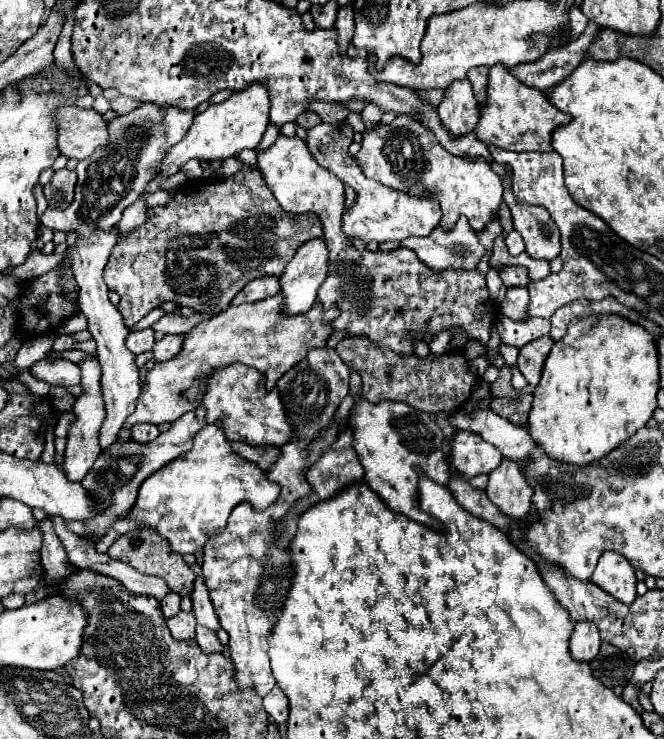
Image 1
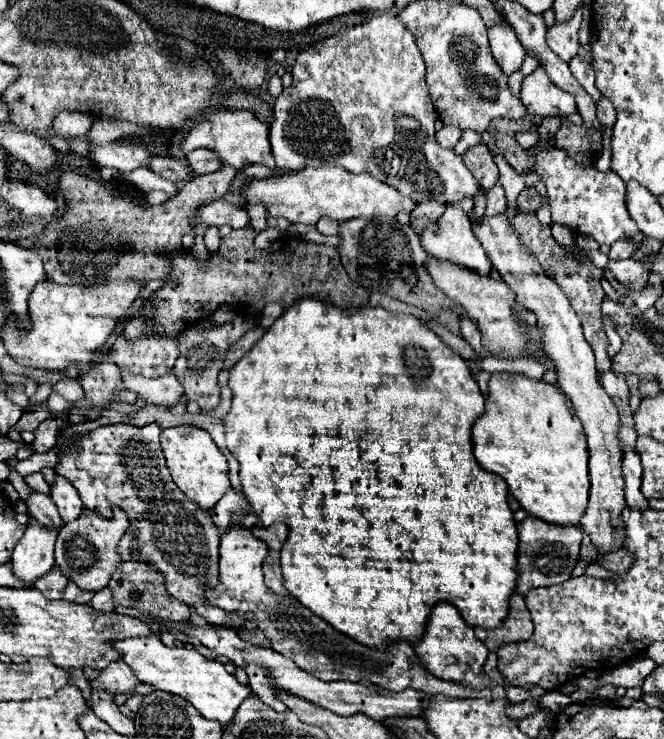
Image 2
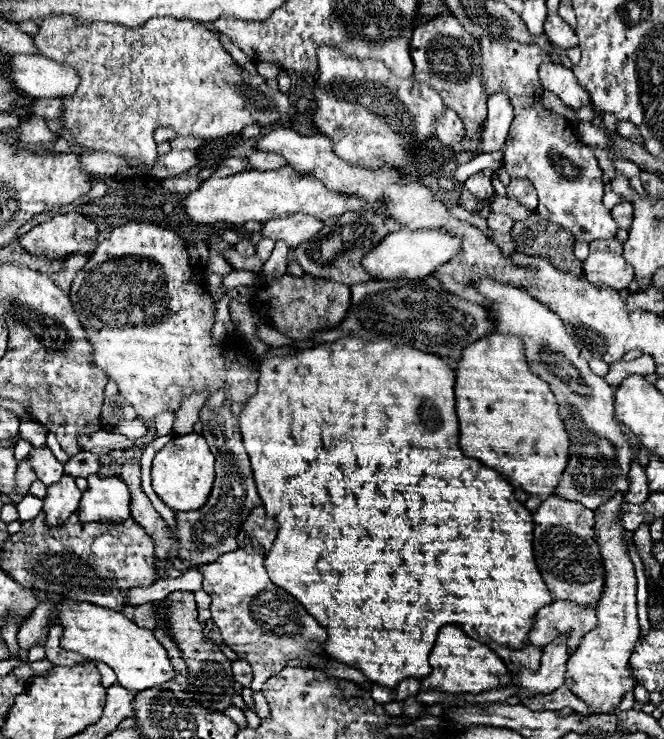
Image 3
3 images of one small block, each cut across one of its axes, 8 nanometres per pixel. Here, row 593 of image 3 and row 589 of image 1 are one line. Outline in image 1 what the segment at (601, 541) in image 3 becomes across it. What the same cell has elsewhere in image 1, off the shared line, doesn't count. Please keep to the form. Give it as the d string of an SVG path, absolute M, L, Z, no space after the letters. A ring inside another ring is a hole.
M604 552L590 580L624 604L632 604L636 598L634 568L622 554Z

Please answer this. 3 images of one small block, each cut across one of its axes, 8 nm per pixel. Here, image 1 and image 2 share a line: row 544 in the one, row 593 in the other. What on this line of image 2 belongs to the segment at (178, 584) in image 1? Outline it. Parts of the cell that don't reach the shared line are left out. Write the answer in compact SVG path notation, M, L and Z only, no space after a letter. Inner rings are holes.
M128 526L126 534L118 542L120 566L116 568L116 572L112 574L112 578L108 582L108 588L110 588L112 598L114 598L114 606L136 608L142 614L146 614L150 618L156 618L156 620L188 620L188 616L190 616L188 606L166 592L164 576L154 566L150 566L148 562L142 562L142 560L134 560L132 558L134 550L138 548L136 538L134 538L134 532L136 532L136 528L134 526Z

